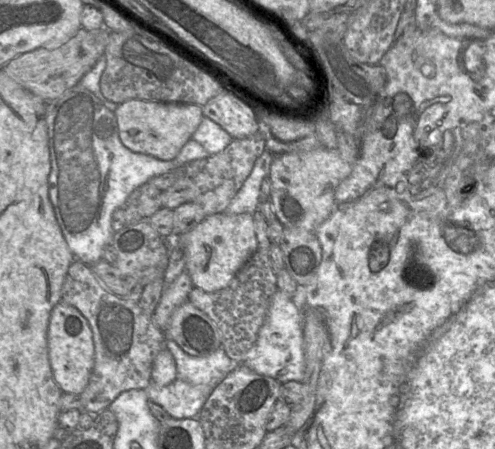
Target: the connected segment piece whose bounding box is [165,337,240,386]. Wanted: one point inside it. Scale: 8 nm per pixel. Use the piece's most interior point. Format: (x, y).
(201, 371)

